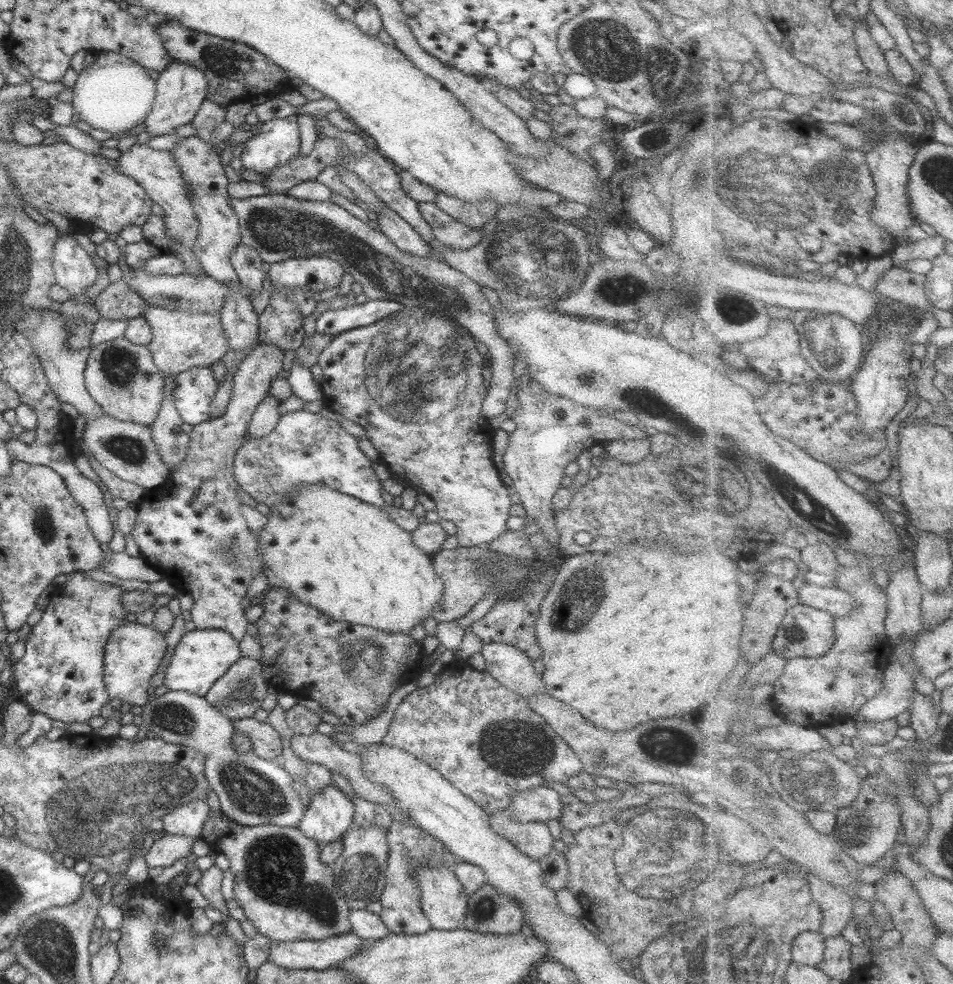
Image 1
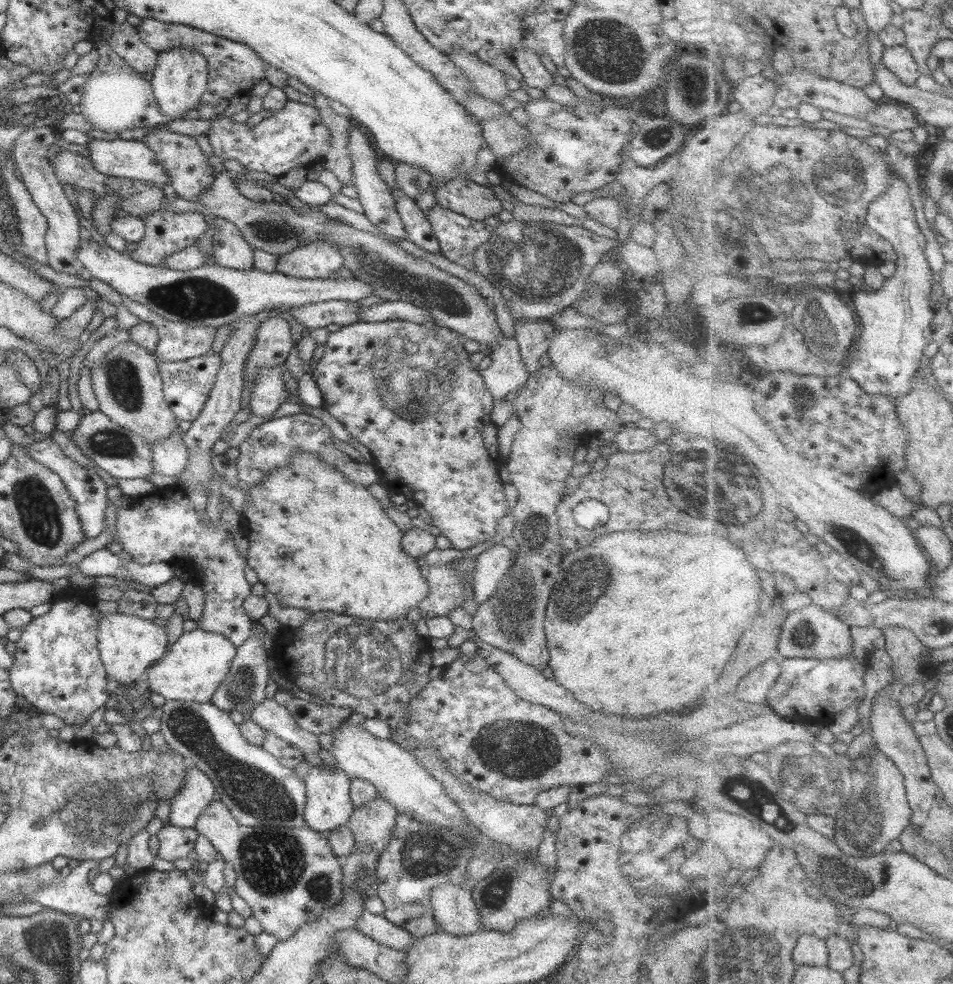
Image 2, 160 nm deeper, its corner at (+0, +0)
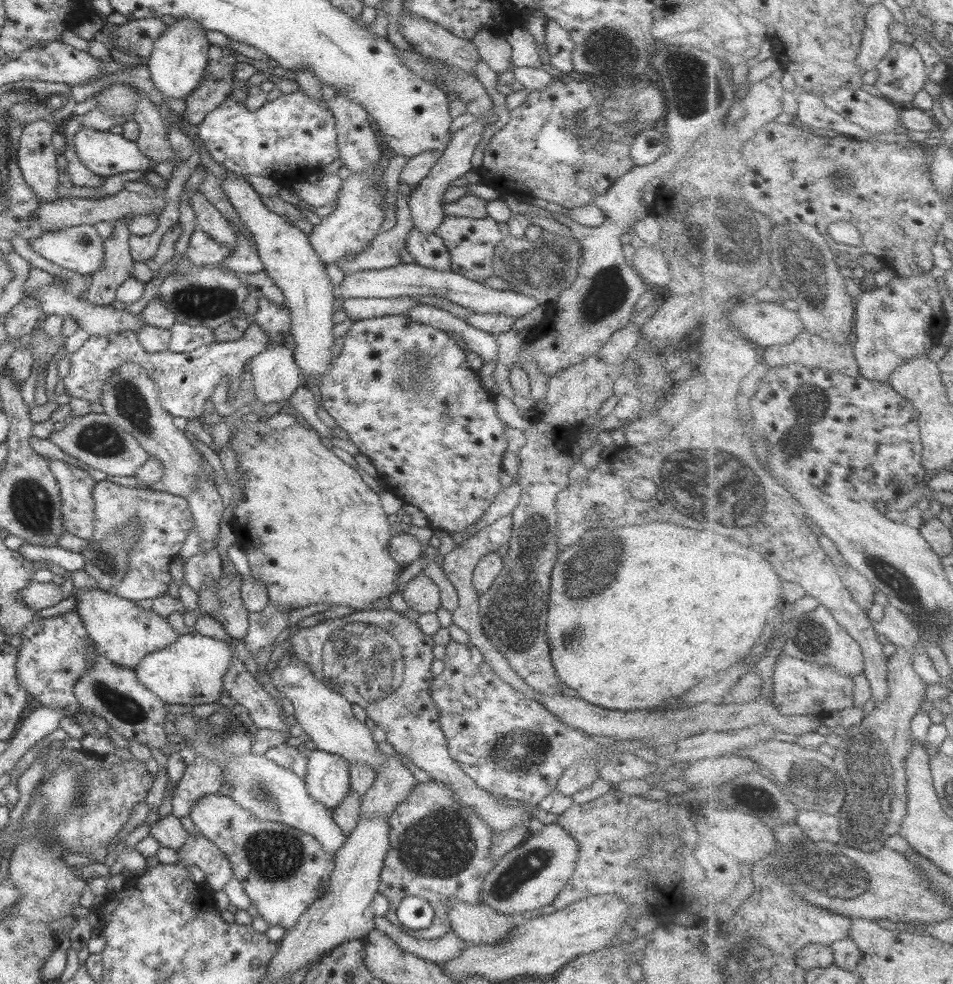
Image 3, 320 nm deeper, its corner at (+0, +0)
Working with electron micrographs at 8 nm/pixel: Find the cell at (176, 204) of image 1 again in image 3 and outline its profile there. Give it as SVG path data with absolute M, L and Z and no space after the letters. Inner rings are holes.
M82 125L80 130L74 134L74 146L82 165L103 178L132 171L147 172L153 168L153 163L140 152L136 142L127 140L120 134L97 131Z

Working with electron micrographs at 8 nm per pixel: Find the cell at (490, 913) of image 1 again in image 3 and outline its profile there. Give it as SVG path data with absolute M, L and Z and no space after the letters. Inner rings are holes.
M558 823L544 825L544 828L536 834L528 834L526 840L522 842L510 853L506 854L496 862L493 871L486 876L480 887L481 902L496 910L498 914L504 916L522 916L526 912L540 910L544 906L552 905L558 893L566 887L572 879L572 874L576 871L578 862L578 842L570 836Z

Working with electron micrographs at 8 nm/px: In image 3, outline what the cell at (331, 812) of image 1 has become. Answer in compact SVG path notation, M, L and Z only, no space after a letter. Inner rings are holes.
M315 749L307 758L304 781L311 798L332 811L351 788L349 762L341 756Z

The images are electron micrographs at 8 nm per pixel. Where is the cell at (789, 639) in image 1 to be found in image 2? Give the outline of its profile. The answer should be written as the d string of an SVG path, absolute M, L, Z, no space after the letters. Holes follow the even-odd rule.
M812 602L811 605L792 612L783 624L779 652L781 658L785 659L810 658L818 662L827 659L848 659L854 650L852 631L852 627L844 618Z

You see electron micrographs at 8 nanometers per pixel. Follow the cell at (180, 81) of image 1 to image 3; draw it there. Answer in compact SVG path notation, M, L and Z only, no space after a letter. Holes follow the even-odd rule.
M178 19L173 26L168 25L166 32L154 42L152 52L146 59L149 73L159 92L168 98L186 99L208 70L210 45L206 30L201 28L199 22Z

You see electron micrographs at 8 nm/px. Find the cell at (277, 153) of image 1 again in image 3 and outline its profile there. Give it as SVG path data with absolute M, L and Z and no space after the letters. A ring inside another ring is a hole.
M302 89L290 94L281 93L278 98L266 101L258 110L250 111L244 102L237 102L228 96L206 118L197 125L198 138L203 142L211 157L230 173L242 176L271 178L279 183L292 180L306 180L315 171L324 171L339 158L337 130L333 112L327 108L324 99L317 101Z

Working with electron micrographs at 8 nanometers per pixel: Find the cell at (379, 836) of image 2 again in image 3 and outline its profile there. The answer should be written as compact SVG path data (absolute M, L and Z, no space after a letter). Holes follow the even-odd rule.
M389 751L381 766L382 770L375 773L375 779L370 788L363 794L361 804L361 818L370 818L378 815L388 819L391 812L411 793L418 781L412 772L406 768L402 755L396 751Z

